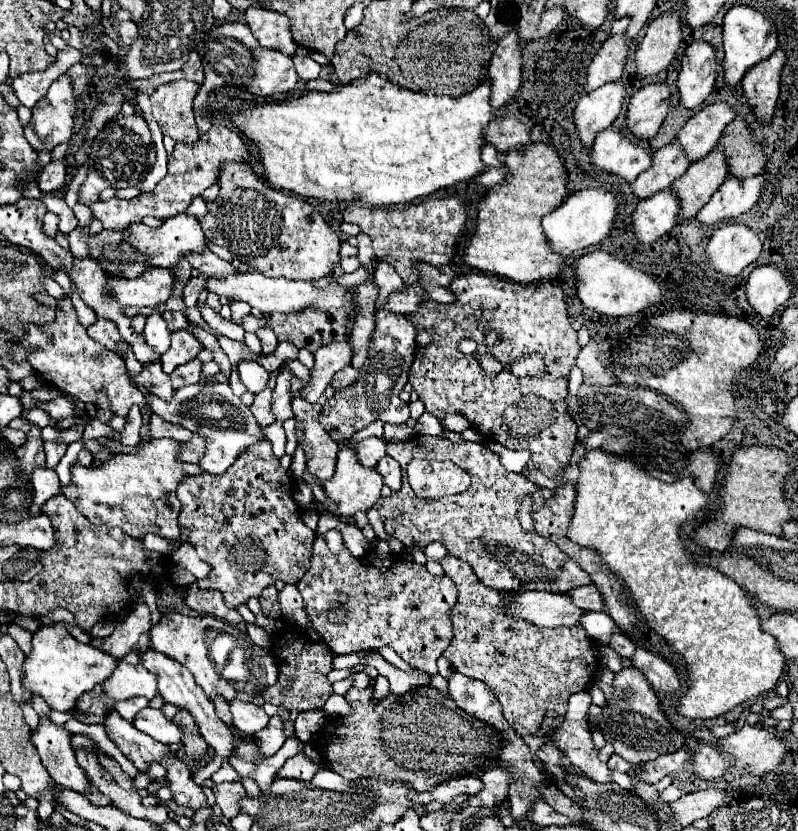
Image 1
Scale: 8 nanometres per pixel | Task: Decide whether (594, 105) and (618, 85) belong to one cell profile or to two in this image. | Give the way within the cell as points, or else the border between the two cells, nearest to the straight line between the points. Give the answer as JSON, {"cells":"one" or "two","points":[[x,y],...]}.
{"cells":"one","points":[[604,94]]}

